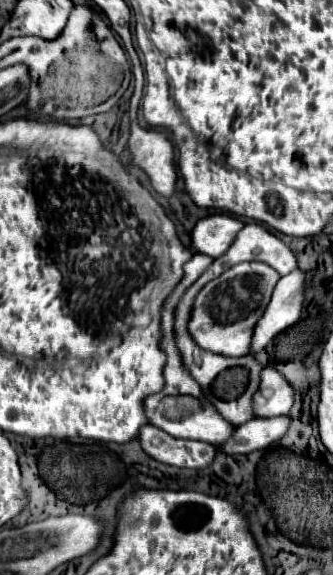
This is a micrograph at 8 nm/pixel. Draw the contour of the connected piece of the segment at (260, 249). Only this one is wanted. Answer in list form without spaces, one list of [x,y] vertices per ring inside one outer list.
[[[246,224],[234,238],[232,246],[226,254],[214,260],[206,272],[196,280],[200,286],[220,276],[226,268],[244,262],[244,260],[260,260],[272,266],[280,276],[290,274],[298,264],[292,250],[274,234],[270,234],[262,224]]]

